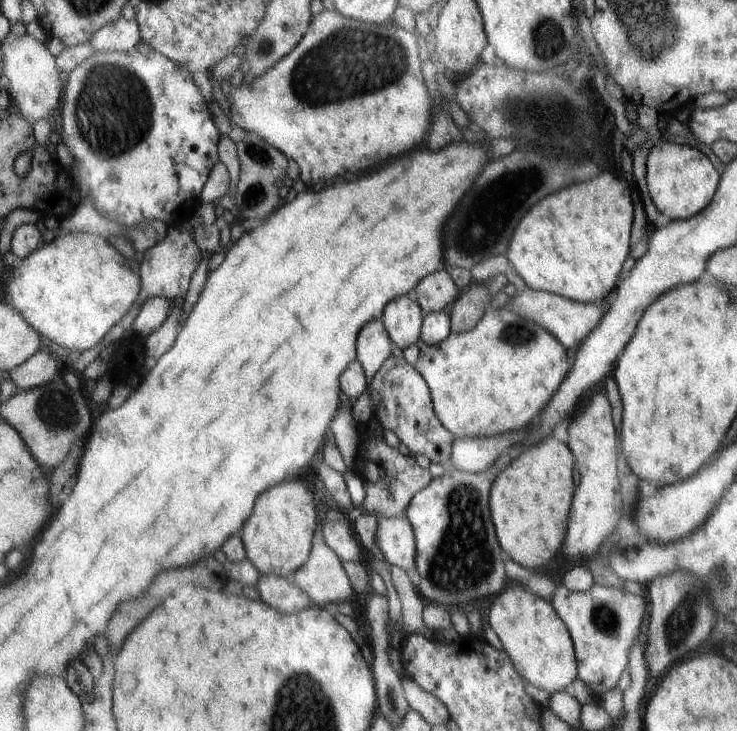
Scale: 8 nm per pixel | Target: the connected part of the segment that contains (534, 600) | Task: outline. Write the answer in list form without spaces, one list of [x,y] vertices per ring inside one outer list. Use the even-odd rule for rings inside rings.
[[[512,586],[500,593],[491,606],[489,623],[527,681],[550,694],[572,686],[576,680],[576,649],[565,621],[550,600],[522,586]]]

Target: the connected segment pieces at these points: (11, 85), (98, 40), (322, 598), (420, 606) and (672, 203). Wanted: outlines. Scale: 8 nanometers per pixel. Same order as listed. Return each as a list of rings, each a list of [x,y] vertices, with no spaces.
[[[26,34],[20,38],[10,35],[4,43],[4,50],[8,52],[8,70],[6,69],[6,78],[8,94],[12,96],[17,106],[29,120],[30,124],[35,124],[39,120],[51,120],[52,110],[63,102],[64,84],[60,78],[60,68],[56,62],[57,56],[52,54],[45,41],[38,41]]]
[[[123,18],[116,24],[108,25],[101,31],[95,32],[89,40],[89,47],[94,55],[120,51],[132,53],[140,42],[143,42],[143,38],[137,21]]]
[[[324,531],[317,532],[313,554],[310,557],[309,563],[305,564],[300,571],[295,572],[295,583],[302,590],[305,590],[314,604],[324,606],[330,602],[341,603],[351,602],[352,594],[355,588],[353,580],[350,578],[349,572],[344,568],[343,558],[328,544]]]
[[[393,565],[392,580],[400,593],[404,605],[403,630],[408,634],[420,633],[428,627],[425,621],[427,600],[421,595],[417,586],[414,586],[410,574],[405,568]]]
[[[662,138],[648,153],[646,170],[650,198],[664,221],[687,219],[702,212],[710,204],[721,179],[710,159],[696,147],[668,143]]]

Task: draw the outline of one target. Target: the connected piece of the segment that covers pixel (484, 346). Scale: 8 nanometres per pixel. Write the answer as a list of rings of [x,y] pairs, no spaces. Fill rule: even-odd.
[[[508,307],[491,310],[474,330],[467,333],[454,332],[442,344],[428,345],[424,341],[421,341],[418,345],[421,348],[421,357],[416,364],[416,368],[429,381],[438,416],[441,417],[441,421],[446,425],[446,428],[449,428],[457,437],[497,437],[498,435],[505,435],[506,433],[513,433],[514,431],[522,431],[523,429],[530,428],[538,418],[538,412],[546,404],[549,404],[548,400],[553,398],[552,394],[560,390],[560,386],[565,381],[568,370],[570,370],[568,352],[564,350],[565,345],[557,337],[548,332],[548,330],[542,328],[542,325],[511,311]]]

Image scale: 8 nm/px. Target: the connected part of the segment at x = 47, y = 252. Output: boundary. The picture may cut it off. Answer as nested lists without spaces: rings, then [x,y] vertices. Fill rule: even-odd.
[[[61,232],[14,270],[7,287],[2,292],[5,301],[20,311],[34,328],[54,343],[82,353],[96,348],[130,314],[134,304],[140,300],[144,280],[138,260],[126,258],[106,237],[92,233]]]

